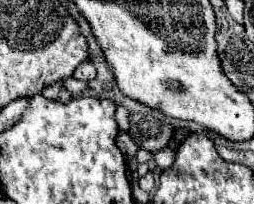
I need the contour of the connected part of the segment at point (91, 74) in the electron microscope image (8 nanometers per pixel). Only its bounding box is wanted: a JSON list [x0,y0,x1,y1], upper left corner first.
[73,62,95,82]

